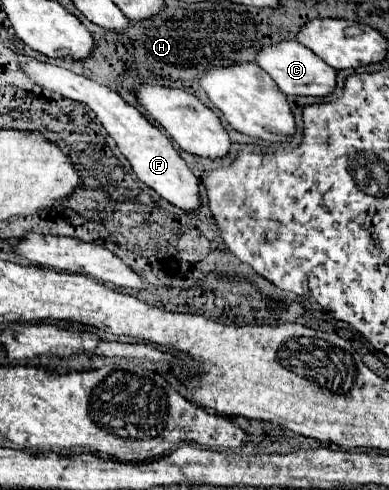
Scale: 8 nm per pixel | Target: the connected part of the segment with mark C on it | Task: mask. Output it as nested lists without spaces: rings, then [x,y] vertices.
[[[281,41],[279,45],[265,47],[257,53],[257,65],[265,69],[271,79],[279,85],[285,95],[311,95],[311,97],[327,97],[333,93],[337,85],[337,71],[329,67],[321,57],[317,57],[311,49],[301,45],[299,41]]]

